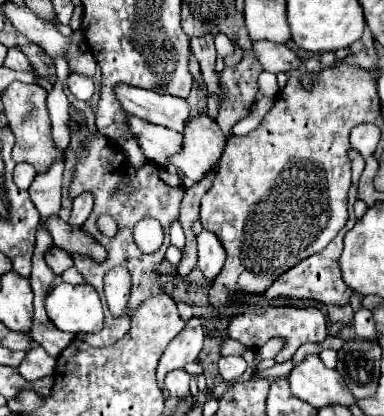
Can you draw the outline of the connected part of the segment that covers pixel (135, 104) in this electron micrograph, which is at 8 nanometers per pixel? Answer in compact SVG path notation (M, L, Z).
M119 85L115 93L127 113L153 125L163 125L167 129L183 133L189 123L189 105L185 99L173 95L159 95L155 91L135 89L127 85Z

